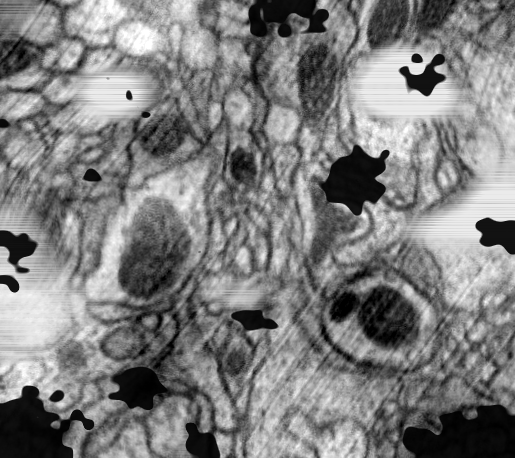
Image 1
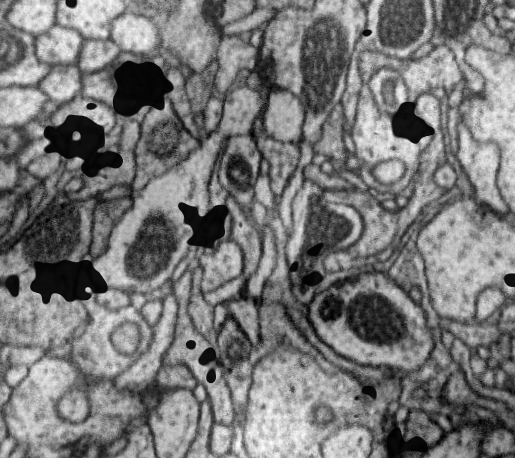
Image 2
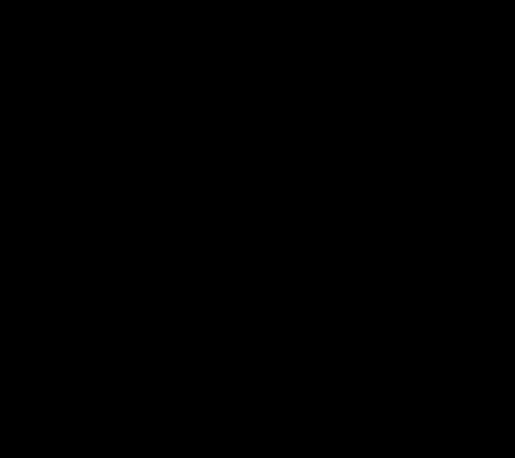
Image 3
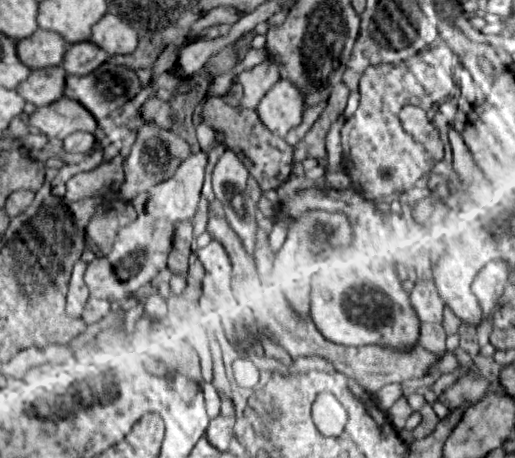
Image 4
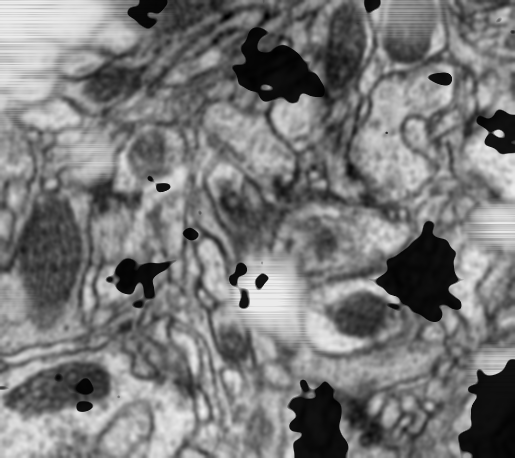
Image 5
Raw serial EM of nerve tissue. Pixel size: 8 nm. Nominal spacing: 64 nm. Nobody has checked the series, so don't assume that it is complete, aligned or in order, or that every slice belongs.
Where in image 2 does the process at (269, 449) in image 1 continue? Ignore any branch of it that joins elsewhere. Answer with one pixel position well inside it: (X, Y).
(288, 387)

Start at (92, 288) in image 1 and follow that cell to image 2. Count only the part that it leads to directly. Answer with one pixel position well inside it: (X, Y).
(146, 245)

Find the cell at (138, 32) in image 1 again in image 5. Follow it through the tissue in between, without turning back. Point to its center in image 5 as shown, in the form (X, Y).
(113, 37)

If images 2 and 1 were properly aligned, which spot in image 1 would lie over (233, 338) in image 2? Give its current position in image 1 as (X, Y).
(237, 344)

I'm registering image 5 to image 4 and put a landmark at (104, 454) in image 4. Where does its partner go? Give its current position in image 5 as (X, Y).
(87, 442)

